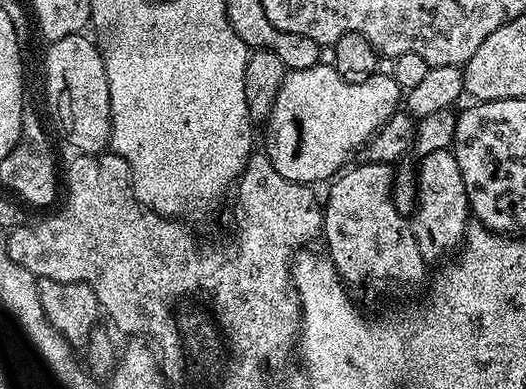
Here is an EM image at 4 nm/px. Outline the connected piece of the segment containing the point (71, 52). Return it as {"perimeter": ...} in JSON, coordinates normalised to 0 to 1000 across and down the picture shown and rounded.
{"perimeter":[[[158,82],[133,87],[87,121],[82,201],[89,208],[89,283],[114,350],[137,375],[137,388],[192,396],[211,362],[207,211],[190,121],[162,90]]]}

